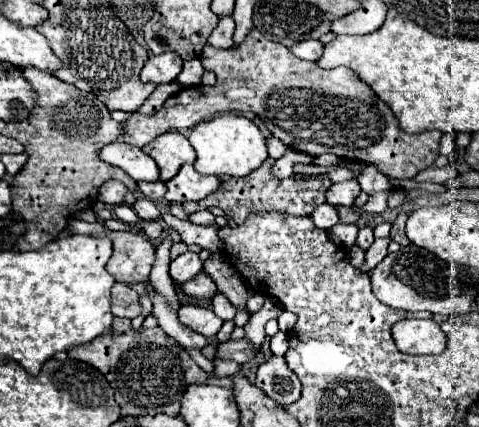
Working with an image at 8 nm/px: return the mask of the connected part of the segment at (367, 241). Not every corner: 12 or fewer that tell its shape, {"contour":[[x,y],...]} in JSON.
{"contour":[[362,228],[356,246],[368,250],[374,242],[372,228]]}

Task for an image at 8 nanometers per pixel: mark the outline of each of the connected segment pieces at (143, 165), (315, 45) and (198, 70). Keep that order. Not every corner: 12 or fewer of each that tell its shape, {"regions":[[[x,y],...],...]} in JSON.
{"regions":[[[112,142],[100,158],[136,182],[156,182],[156,162],[140,148]],[[306,40],[292,46],[304,60],[318,60],[324,52],[320,40]],[[198,58],[184,62],[178,82],[198,86],[204,66]]]}

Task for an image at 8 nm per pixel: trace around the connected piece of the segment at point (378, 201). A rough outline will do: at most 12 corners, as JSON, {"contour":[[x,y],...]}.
{"contour":[[390,191],[369,197],[360,208],[364,212],[384,212]]}

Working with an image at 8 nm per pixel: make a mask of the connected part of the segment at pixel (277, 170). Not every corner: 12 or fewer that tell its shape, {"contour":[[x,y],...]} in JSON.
{"contour":[[288,150],[282,158],[272,164],[276,178],[292,176],[296,162],[312,164],[312,156]]}

